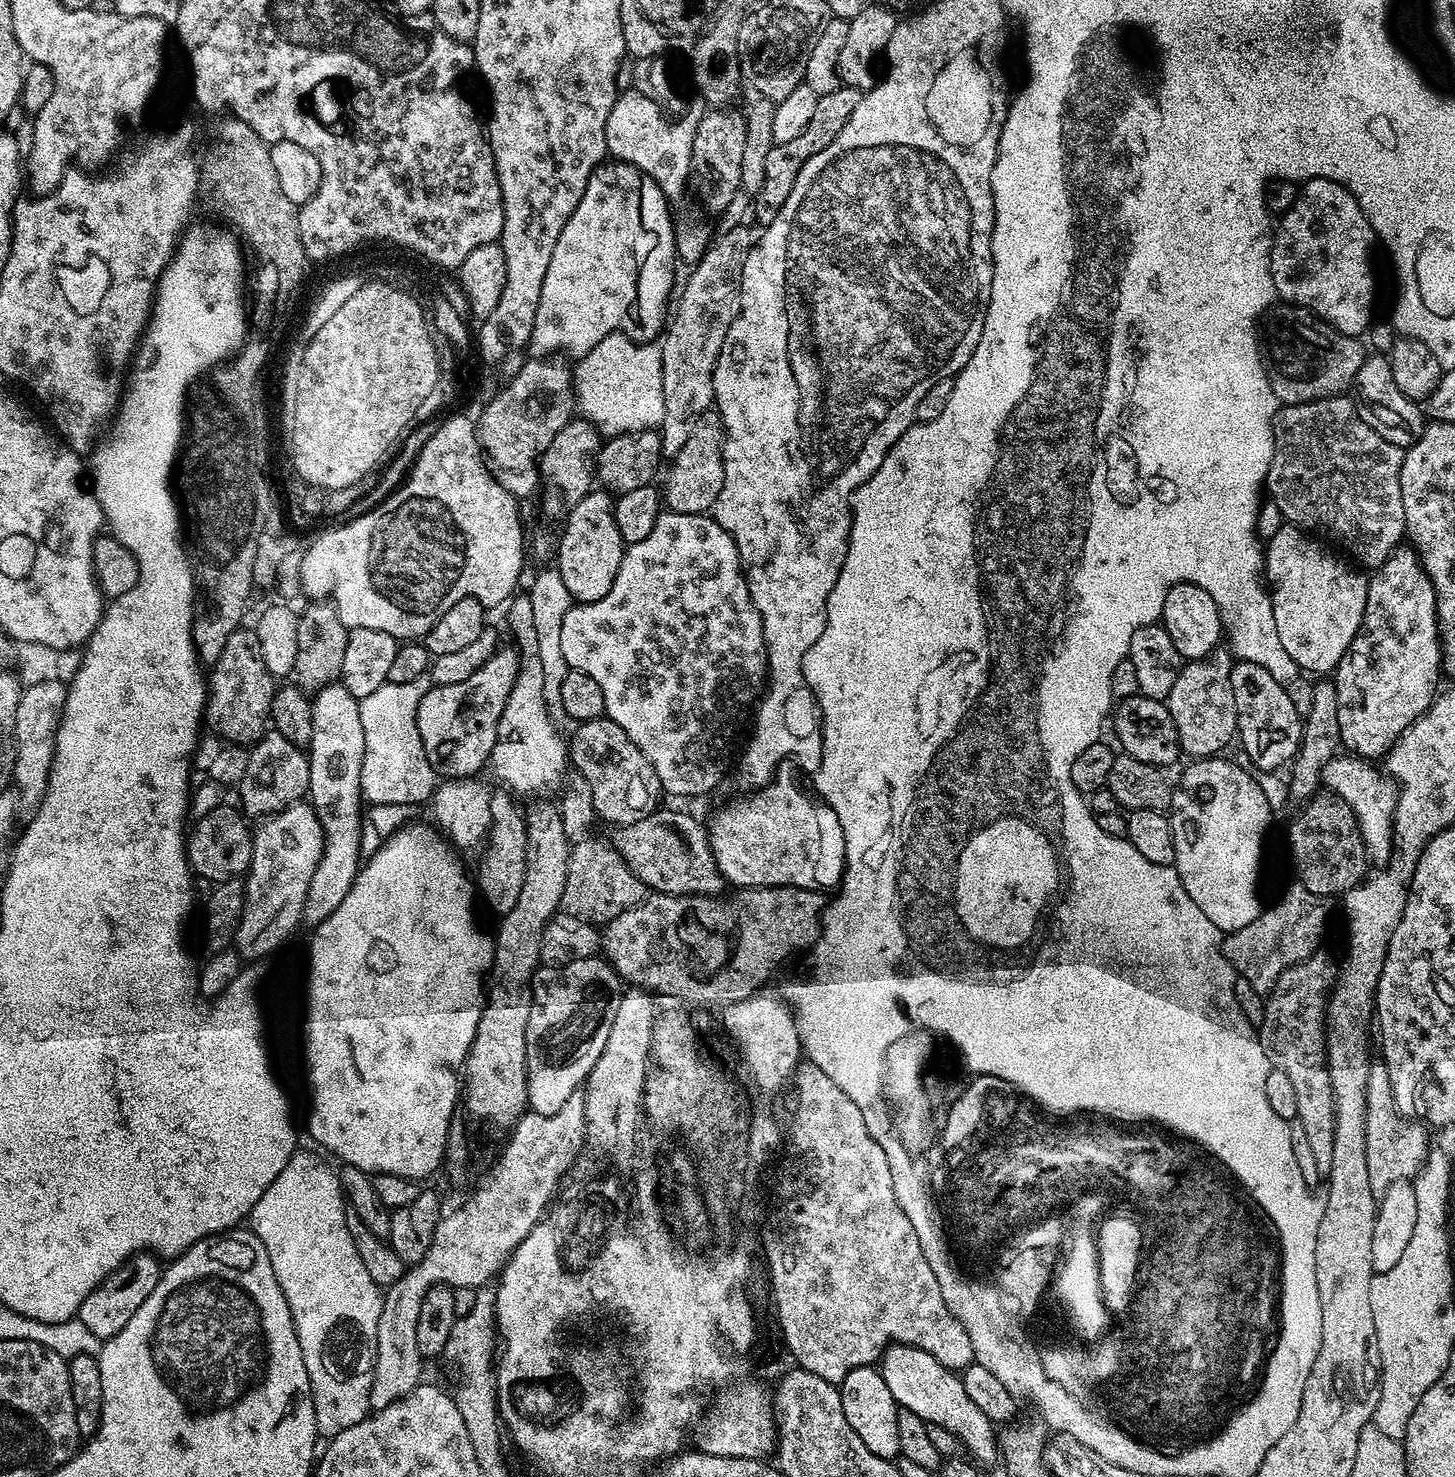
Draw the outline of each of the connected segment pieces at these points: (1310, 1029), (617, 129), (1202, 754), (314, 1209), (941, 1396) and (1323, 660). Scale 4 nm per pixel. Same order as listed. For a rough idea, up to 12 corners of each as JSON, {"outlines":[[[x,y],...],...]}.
{"outlines":[[[1321,950],[1270,989],[1260,1045],[1298,1098],[1317,1173],[1332,1169]],[[636,89],[608,112],[609,155],[665,197],[692,174],[699,115],[667,120]],[[1217,650],[1183,665],[1166,701],[1180,751],[1212,758],[1237,739]],[[298,1150],[250,1217],[316,1430],[370,1412],[384,1297],[339,1175]],[[893,1342],[878,1367],[903,1411],[997,1459],[994,1421],[934,1354]],[[1285,523],[1266,544],[1274,626],[1328,674],[1364,621],[1369,577]]]}

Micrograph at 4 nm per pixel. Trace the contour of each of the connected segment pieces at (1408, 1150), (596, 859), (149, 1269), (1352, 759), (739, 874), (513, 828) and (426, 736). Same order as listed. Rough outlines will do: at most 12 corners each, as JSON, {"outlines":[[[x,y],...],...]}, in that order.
{"outlines":[[[1384,1070],[1368,1074],[1366,1166],[1377,1194],[1420,1173],[1425,1125],[1392,1101]],[[611,843],[571,845],[562,908],[597,926],[645,899]],[[136,1253],[89,1294],[79,1321],[99,1341],[134,1318],[161,1261]],[[1337,754],[1323,787],[1354,810],[1369,857],[1392,854],[1398,788],[1379,767]],[[797,769],[707,821],[742,888],[835,889],[838,814]],[[493,791],[478,892],[514,910],[528,873],[528,822]],[[515,647],[421,698],[418,732],[444,778],[492,758]]]}

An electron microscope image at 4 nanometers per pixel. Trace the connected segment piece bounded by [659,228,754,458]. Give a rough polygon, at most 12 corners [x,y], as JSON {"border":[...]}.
{"border":[[754,232],[711,241],[662,340],[663,455],[714,404]]}

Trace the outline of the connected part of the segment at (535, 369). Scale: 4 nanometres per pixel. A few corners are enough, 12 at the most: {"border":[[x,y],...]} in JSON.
{"border":[[531,358],[478,416],[518,500],[574,416],[573,369]]}

